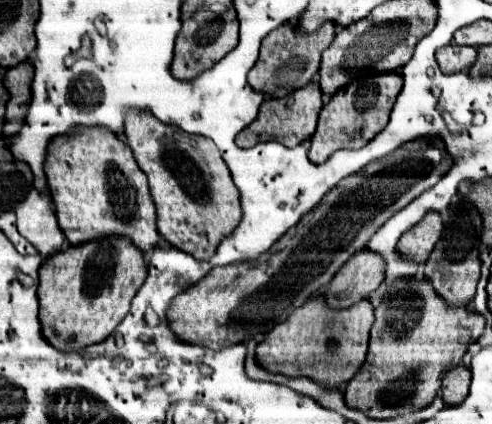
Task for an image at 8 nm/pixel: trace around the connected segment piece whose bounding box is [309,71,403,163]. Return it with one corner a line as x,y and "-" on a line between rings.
369,71
359,79
353,79
349,85
341,87
337,93
333,93
329,103
319,113
319,125
311,137
309,159
313,163
323,163
337,149
361,149
365,143
369,143
389,123
389,115
401,91
401,85
403,77
397,71

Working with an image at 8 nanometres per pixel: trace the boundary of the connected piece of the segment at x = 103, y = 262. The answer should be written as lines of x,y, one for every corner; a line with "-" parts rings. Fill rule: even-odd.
123,235
57,251
39,269
39,321
47,341
59,351
75,351
107,339
129,313
131,299
145,283
147,265
143,251

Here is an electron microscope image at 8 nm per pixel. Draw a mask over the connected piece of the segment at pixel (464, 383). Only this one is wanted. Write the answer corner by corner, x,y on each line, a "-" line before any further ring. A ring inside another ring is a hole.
457,365
447,371
441,387
441,395
447,405
457,405
469,395
471,371
465,365

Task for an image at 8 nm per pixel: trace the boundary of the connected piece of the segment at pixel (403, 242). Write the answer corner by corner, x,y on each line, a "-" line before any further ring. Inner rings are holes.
429,211
423,221
417,223
417,227
411,227
411,231
405,231
405,235
399,239
399,251
403,255
413,257
415,261
427,261
431,249
435,247
437,239
441,237
443,221
437,211

